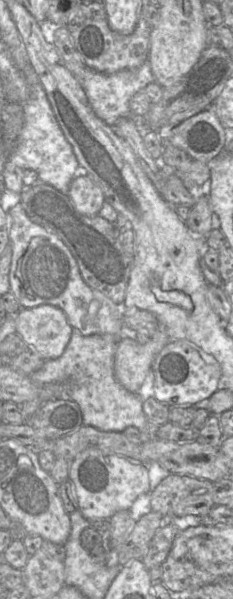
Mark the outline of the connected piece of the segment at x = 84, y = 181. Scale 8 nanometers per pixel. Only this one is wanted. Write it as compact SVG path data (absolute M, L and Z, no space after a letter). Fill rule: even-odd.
M87 174L73 178L68 196L76 210L86 216L98 215L105 202L102 189Z

